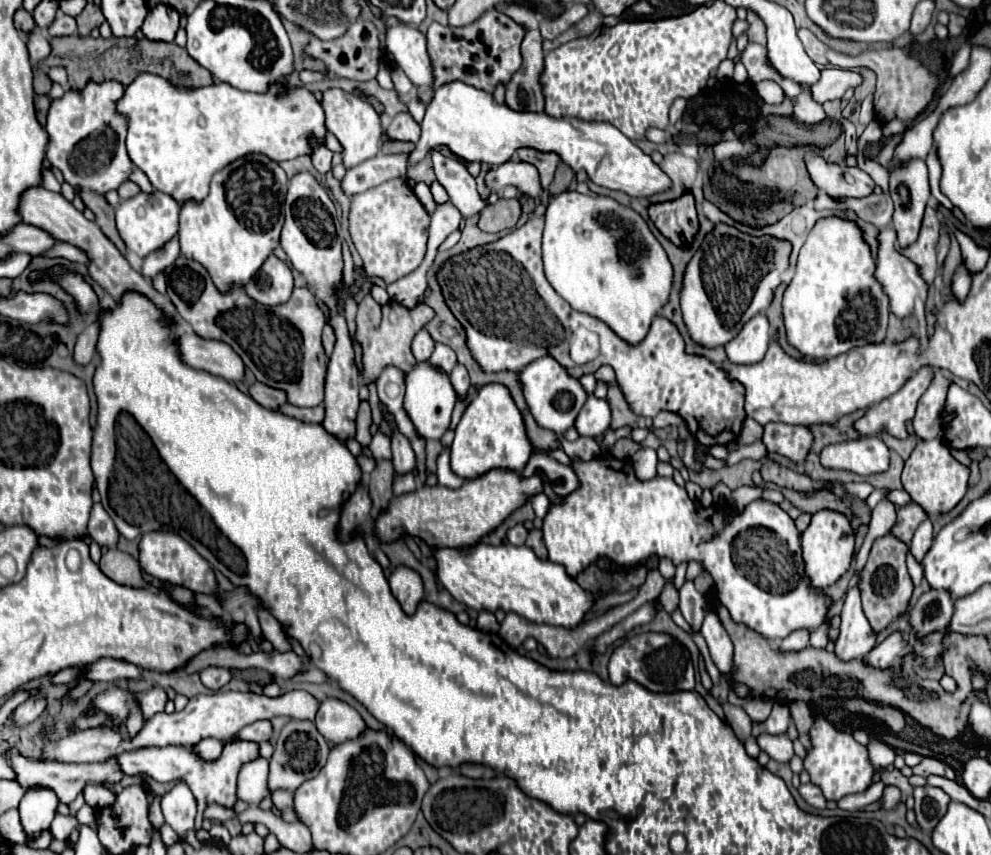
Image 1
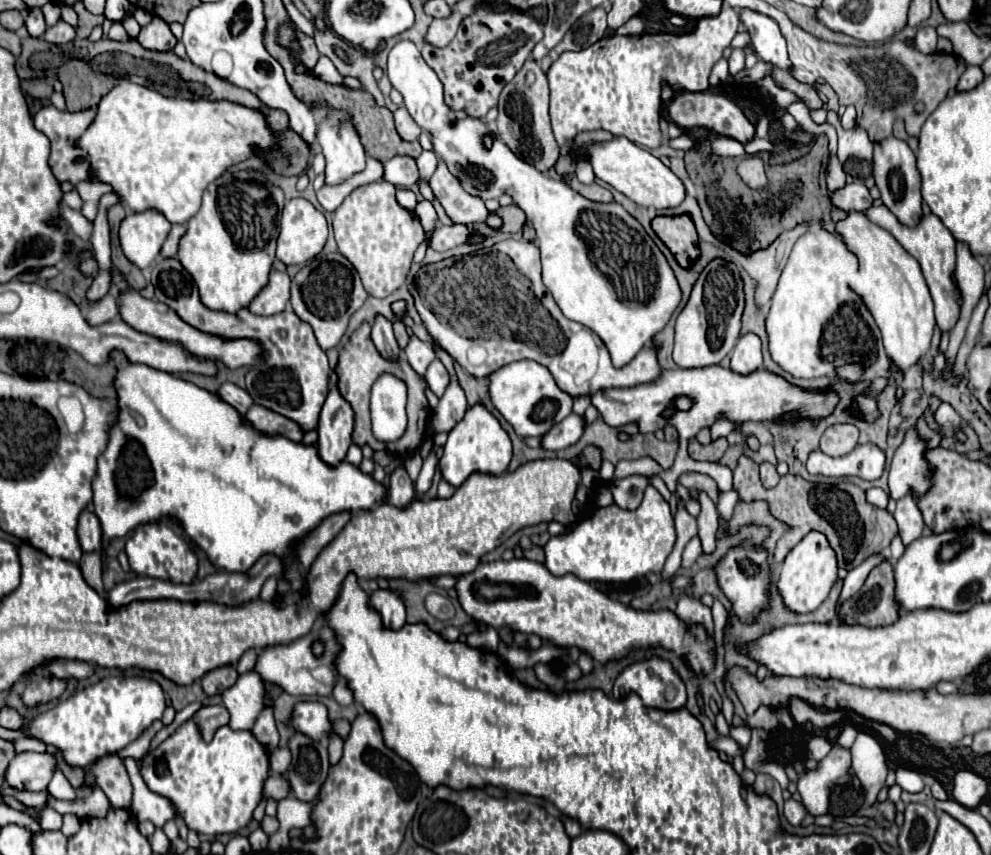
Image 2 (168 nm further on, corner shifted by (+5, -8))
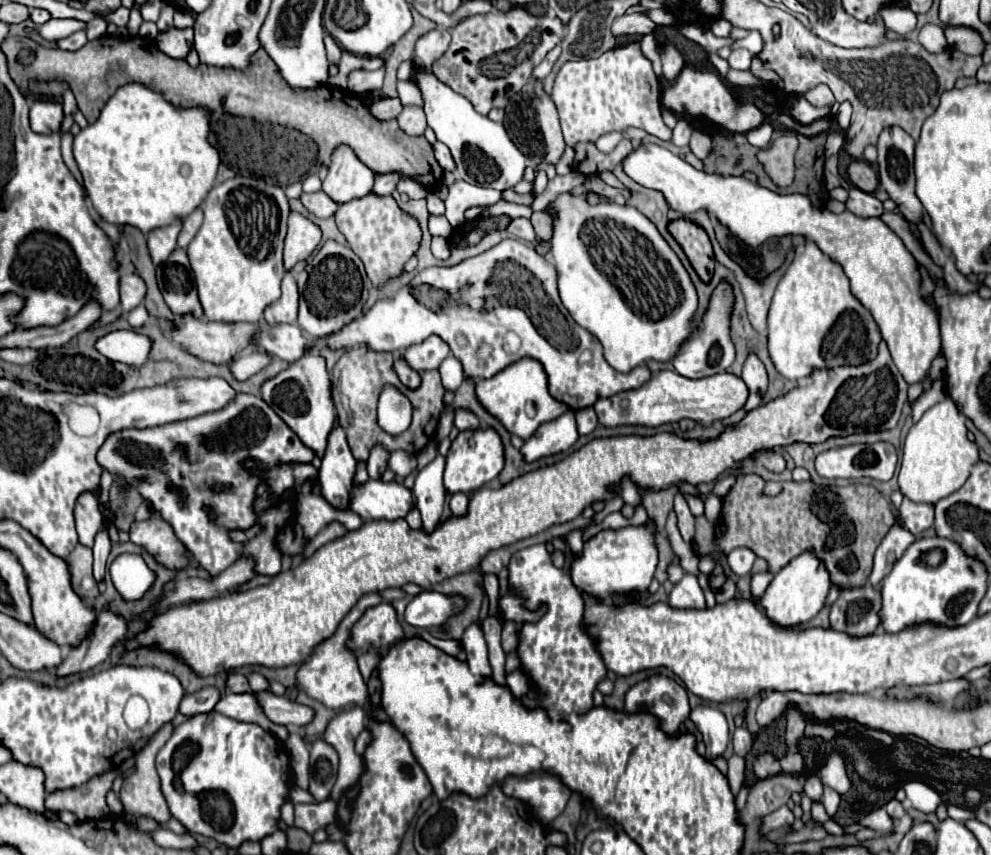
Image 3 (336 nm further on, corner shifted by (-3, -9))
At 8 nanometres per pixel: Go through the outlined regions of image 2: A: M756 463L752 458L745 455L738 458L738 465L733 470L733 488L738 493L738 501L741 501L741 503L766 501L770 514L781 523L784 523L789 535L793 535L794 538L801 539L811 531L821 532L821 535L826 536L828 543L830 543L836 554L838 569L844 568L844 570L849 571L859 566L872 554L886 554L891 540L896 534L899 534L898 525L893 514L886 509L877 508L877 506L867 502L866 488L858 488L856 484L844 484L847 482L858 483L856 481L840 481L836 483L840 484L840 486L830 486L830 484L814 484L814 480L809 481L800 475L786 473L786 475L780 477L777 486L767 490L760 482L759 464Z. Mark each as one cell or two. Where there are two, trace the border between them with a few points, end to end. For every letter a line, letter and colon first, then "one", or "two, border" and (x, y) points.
A: one

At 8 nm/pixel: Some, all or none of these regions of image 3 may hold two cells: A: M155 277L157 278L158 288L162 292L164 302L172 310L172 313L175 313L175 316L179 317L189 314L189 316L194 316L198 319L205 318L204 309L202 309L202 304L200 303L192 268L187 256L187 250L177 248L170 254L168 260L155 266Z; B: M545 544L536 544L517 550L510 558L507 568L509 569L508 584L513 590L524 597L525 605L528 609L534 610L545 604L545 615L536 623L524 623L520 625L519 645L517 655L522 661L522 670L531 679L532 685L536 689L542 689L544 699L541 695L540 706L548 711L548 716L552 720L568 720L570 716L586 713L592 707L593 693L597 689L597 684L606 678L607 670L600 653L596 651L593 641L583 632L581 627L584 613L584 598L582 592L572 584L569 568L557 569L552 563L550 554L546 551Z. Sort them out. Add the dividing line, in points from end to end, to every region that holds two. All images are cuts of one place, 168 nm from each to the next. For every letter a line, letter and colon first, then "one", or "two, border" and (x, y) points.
A: one
B: one

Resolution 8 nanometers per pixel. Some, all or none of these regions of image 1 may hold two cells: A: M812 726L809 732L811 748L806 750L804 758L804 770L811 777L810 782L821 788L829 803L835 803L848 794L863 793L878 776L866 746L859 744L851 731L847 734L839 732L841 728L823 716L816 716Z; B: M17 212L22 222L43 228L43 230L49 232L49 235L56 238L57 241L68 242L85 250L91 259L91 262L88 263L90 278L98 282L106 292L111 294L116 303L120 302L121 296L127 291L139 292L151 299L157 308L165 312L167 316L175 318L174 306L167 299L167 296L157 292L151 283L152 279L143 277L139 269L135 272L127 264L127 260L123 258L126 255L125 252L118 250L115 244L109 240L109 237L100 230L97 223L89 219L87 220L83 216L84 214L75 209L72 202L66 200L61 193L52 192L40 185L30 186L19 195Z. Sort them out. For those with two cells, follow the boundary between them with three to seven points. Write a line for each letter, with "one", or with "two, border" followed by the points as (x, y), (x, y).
A: one
B: one

